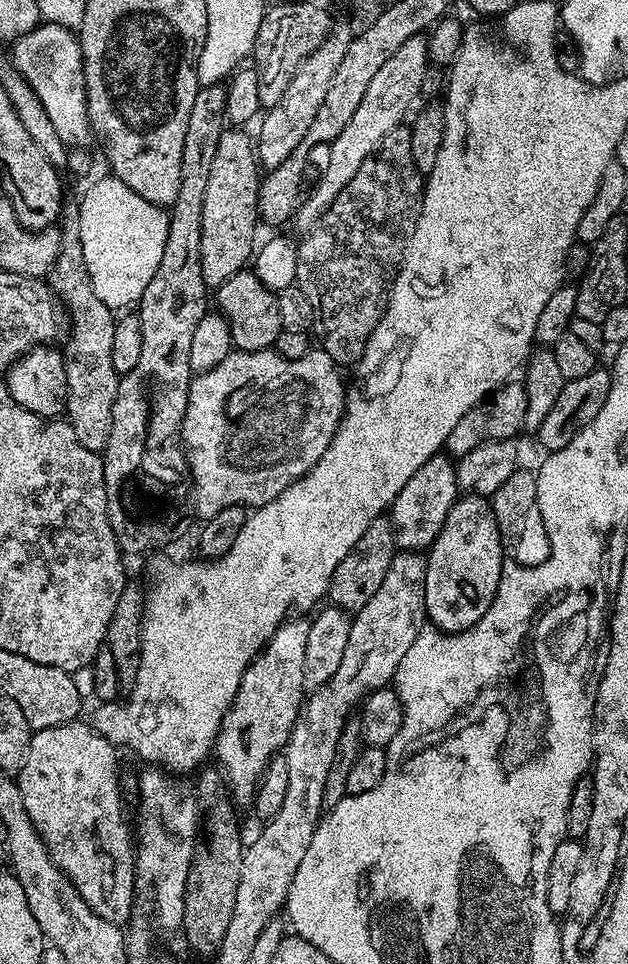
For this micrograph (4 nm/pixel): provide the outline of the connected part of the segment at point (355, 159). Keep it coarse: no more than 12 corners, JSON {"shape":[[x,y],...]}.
{"shape":[[428,36],[378,69],[300,205],[309,223],[416,100]]}

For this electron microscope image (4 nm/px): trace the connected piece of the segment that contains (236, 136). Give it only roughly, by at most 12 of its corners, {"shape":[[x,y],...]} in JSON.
{"shape":[[225,130],[202,209],[201,272],[253,259],[262,179],[253,137]]}

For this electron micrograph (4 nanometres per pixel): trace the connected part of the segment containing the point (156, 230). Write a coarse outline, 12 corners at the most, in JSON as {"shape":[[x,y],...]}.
{"shape":[[121,180],[80,206],[94,294],[113,310],[143,296],[169,213]]}

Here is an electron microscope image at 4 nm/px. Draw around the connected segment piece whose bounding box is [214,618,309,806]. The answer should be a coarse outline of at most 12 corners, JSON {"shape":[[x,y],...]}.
{"shape":[[289,618],[242,674],[214,756],[253,803],[306,699],[309,621]]}

